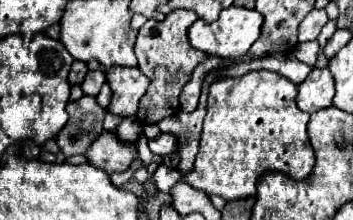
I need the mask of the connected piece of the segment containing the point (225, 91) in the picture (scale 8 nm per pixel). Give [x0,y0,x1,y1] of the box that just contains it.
[153,70,315,200]

